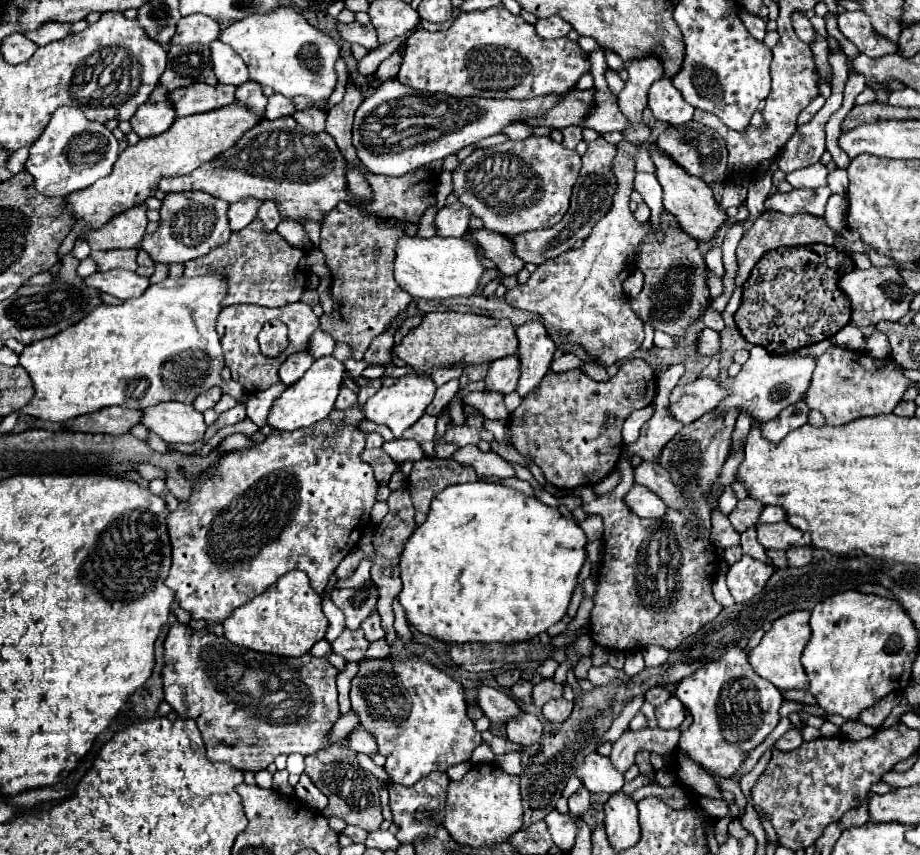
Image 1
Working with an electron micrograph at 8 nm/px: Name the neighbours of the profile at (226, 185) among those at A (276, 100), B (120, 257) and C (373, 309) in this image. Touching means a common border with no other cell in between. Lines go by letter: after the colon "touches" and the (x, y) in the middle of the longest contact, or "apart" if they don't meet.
A: touches (276, 118)
B: apart
C: touches (335, 207)

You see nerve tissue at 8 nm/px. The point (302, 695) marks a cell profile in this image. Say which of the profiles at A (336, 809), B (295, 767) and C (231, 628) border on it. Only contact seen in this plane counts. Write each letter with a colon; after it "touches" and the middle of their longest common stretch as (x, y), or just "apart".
A: touches (318, 751)
B: touches (296, 753)
C: touches (261, 652)

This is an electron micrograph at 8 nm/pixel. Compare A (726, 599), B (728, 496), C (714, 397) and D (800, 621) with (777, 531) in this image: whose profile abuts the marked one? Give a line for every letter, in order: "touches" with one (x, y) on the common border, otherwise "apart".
A: apart
B: apart
C: apart
D: apart

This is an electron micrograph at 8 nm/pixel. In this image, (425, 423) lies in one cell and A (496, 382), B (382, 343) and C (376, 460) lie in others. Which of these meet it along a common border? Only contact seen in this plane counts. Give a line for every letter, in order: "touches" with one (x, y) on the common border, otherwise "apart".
A: apart
B: apart
C: apart

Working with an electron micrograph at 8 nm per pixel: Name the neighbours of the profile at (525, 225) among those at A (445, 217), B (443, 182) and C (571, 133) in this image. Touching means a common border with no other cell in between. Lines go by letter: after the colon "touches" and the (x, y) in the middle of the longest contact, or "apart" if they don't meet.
A: touches (466, 206)
B: touches (452, 181)
C: touches (567, 147)

